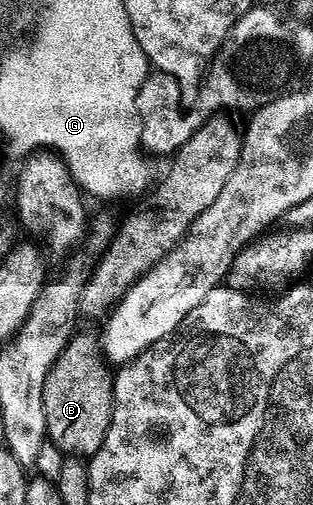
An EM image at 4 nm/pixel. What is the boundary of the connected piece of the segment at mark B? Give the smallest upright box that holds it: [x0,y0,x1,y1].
[43,332,114,458]

